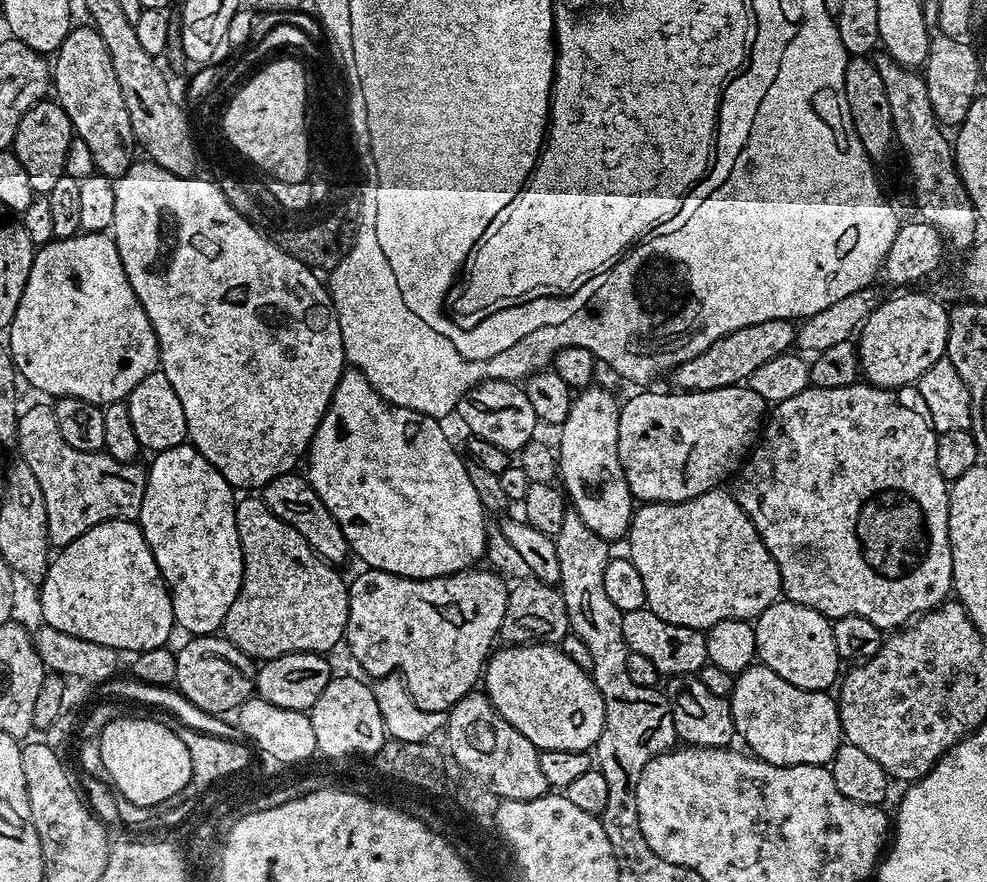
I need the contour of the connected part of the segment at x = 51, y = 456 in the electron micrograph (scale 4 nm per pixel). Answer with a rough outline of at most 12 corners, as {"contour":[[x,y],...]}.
{"contour":[[26,407],[17,449],[46,502],[53,549],[135,521],[148,473],[76,450],[53,409]]}

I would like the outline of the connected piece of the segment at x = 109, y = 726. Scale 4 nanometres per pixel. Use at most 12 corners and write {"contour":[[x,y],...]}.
{"contour":[[155,718],[99,729],[111,787],[140,807],[190,782],[190,750]]}

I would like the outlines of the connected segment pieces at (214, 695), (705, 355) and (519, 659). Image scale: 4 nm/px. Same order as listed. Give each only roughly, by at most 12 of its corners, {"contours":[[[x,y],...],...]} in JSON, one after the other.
{"contours":[[[223,635],[175,653],[175,687],[202,711],[235,713],[257,665]],[[790,320],[742,326],[671,369],[705,392],[744,384],[795,345]],[[554,644],[500,646],[488,701],[537,750],[595,749],[604,703]]]}

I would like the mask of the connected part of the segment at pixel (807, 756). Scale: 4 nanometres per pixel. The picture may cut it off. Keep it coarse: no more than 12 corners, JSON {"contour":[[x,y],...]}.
{"contour":[[765,664],[735,677],[736,736],[771,764],[827,765],[840,709]]}

